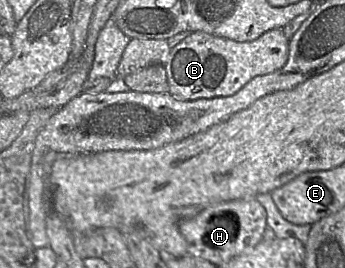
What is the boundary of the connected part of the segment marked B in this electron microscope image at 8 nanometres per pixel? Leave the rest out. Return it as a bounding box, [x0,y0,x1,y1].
[161,28,289,101]

